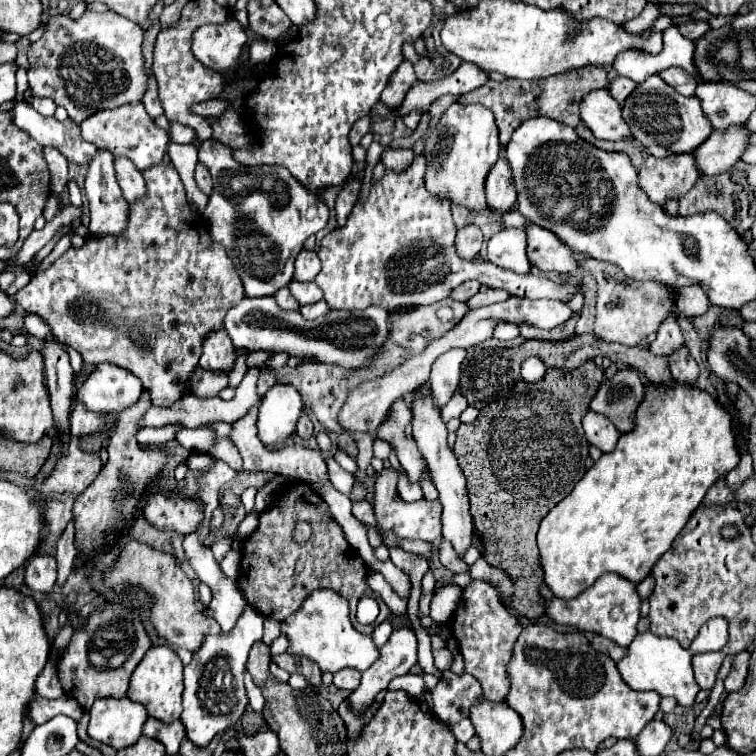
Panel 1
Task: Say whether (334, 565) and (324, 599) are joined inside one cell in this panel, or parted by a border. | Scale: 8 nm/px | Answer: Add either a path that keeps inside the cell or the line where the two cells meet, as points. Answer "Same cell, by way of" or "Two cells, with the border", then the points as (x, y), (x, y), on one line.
Two cells, with the border (281, 622), (284, 622), (292, 613), (296, 613), (314, 591), (330, 588), (348, 600), (349, 616), (356, 631), (371, 636)

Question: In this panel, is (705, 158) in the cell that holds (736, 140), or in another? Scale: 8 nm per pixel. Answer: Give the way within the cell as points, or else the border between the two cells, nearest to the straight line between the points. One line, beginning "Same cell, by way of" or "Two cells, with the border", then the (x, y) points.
Same cell, by way of (717, 148)

